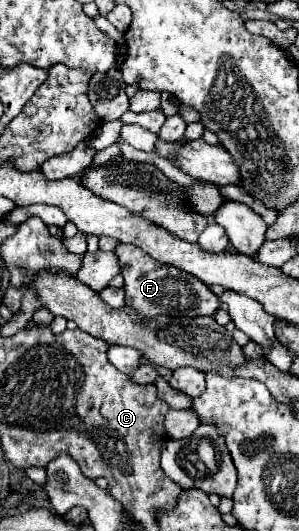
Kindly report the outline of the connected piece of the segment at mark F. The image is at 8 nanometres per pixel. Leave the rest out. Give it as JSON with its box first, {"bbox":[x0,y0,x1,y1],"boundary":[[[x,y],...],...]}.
{"bbox":[115,244,219,316],"boundary":[[[119,244],[115,254],[121,262],[121,274],[125,278],[125,302],[127,306],[135,308],[141,316],[215,316],[219,310],[219,296],[215,296],[209,286],[205,286],[199,278],[167,264],[159,264],[151,256],[147,256],[141,248],[133,244]]]}

